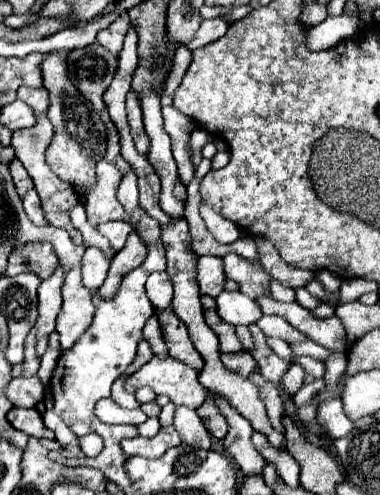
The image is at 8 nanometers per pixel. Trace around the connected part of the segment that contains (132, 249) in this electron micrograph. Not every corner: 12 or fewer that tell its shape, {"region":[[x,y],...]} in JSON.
{"region":[[130,232],[126,248],[112,258],[98,294],[110,300],[123,276],[146,258],[146,244]]}

